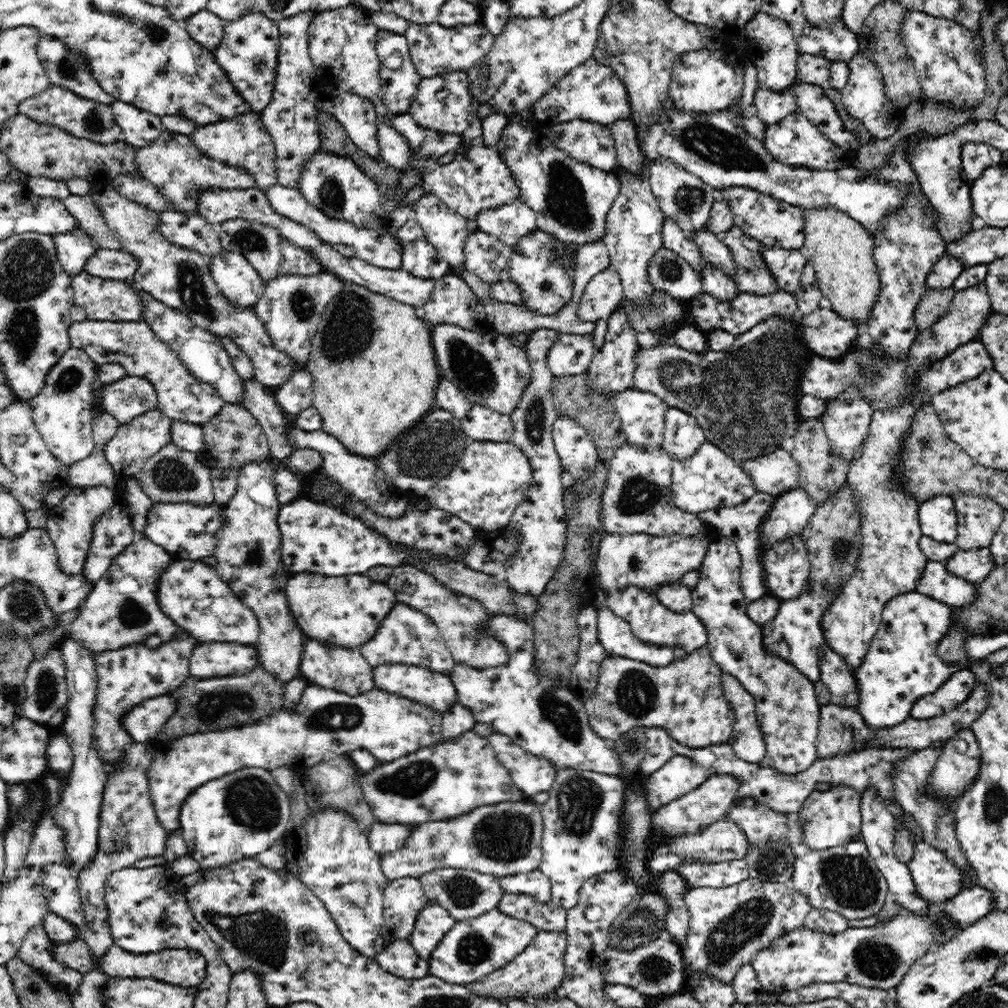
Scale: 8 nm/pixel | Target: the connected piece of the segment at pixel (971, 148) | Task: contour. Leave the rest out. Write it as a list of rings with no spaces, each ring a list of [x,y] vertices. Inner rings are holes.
[[[964,142],[962,144],[962,168],[969,182],[978,180],[986,168],[990,166],[1001,166],[1002,151],[980,144],[979,142]]]

